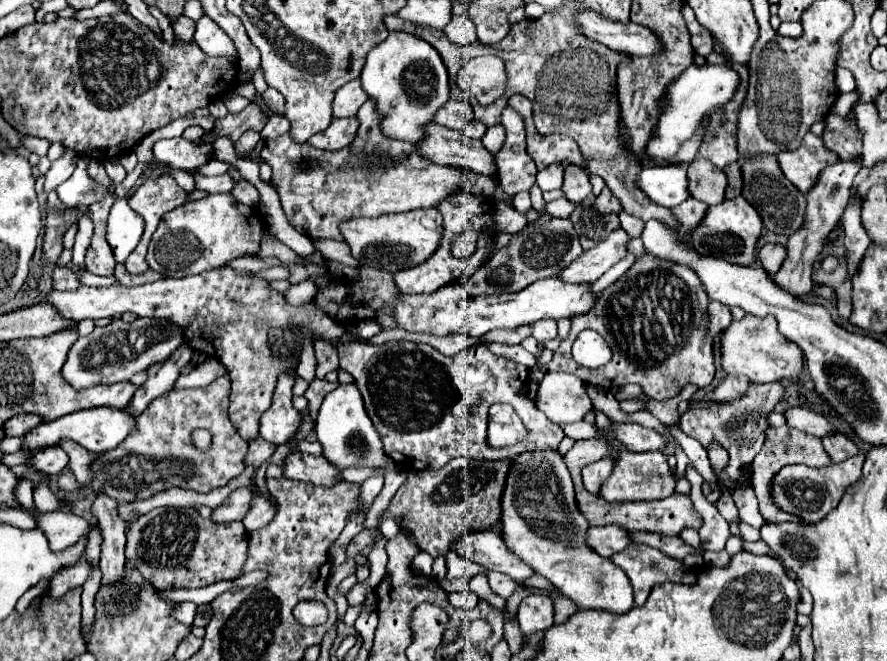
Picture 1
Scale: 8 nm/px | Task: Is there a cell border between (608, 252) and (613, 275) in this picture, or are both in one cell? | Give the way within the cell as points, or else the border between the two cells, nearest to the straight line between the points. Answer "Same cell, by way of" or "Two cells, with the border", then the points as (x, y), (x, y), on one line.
Two cells, with the border (592, 283), (596, 282), (604, 273), (608, 272), (608, 270), (610, 270), (615, 264), (620, 262), (629, 252)

